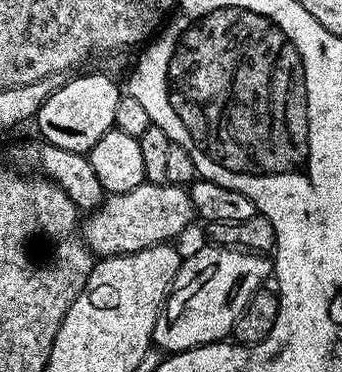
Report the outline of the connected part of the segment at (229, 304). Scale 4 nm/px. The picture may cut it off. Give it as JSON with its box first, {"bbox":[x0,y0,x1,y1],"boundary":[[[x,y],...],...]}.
{"bbox":[153,246,271,354],"boundary":[[[204,246],[194,256],[186,255],[161,311],[157,314],[153,344],[162,353],[172,354],[204,344],[224,341],[247,302],[271,276],[271,264],[264,255],[233,246]]]}

